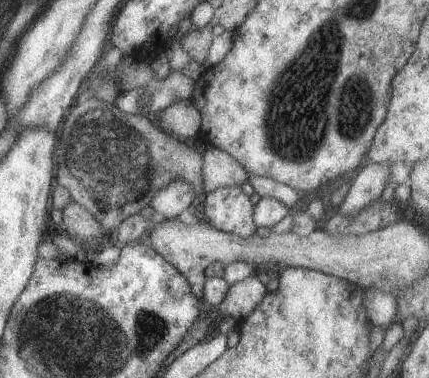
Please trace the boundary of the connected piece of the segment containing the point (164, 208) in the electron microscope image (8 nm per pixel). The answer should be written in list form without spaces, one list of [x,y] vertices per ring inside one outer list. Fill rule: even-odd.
[[[175,179],[167,187],[163,187],[159,193],[155,193],[155,199],[150,206],[160,217],[165,219],[178,219],[185,209],[192,210],[197,191],[187,181]]]

